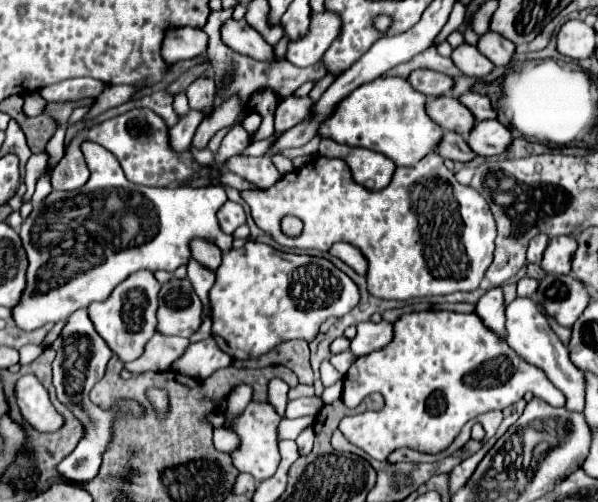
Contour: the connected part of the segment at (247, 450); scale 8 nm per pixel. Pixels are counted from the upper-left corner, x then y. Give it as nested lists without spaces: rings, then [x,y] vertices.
[[[249,402],[245,412],[233,420],[233,430],[239,434],[241,446],[239,446],[239,450],[235,450],[231,454],[231,458],[233,458],[233,464],[239,472],[251,474],[257,482],[263,482],[265,478],[275,474],[275,470],[279,466],[279,450],[277,450],[279,422],[281,422],[281,416],[273,410],[273,406],[257,404],[257,402]]]

